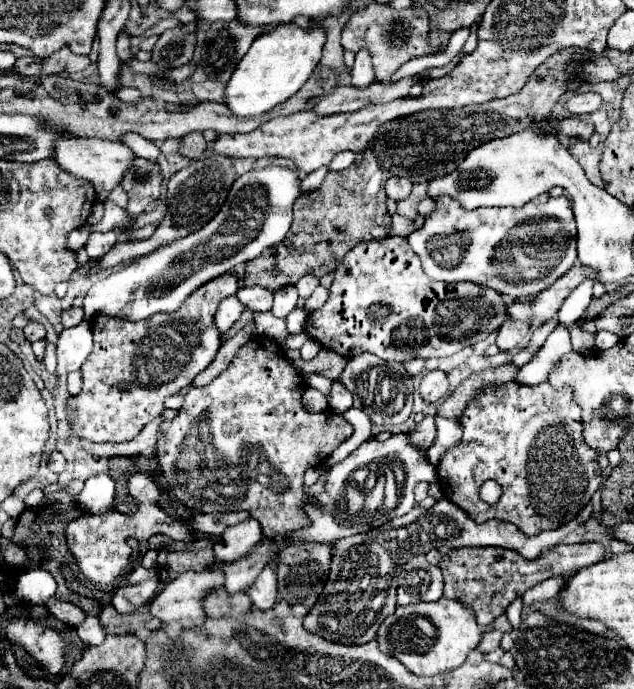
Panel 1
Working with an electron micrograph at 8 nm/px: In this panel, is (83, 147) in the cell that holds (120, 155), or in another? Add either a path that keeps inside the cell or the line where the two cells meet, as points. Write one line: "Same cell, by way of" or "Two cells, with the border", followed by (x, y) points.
Same cell, by way of (102, 150)

